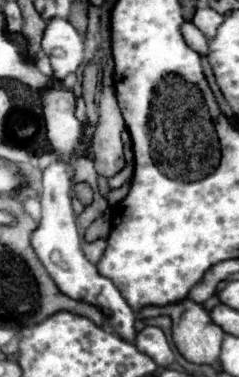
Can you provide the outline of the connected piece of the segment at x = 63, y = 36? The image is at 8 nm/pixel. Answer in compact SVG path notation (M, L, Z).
M52 18L46 24L42 38L42 52L50 58L54 78L62 80L76 72L84 58L82 36L64 18Z

